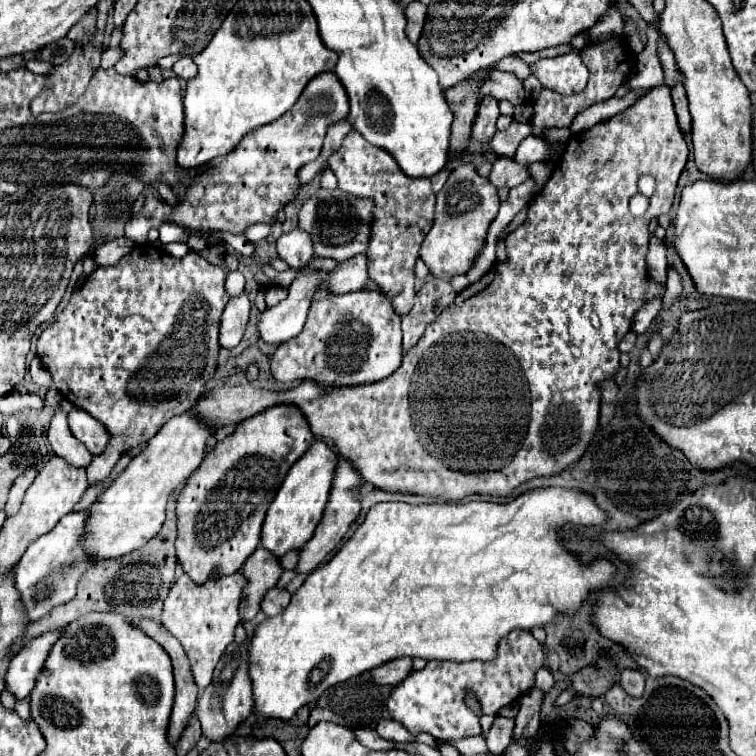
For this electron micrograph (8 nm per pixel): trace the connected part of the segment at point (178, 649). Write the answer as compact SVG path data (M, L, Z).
M138 619L134 623L138 629L142 629L148 637L152 637L158 645L164 647L164 651L170 655L172 665L174 665L174 681L176 681L176 701L170 717L170 741L176 745L186 721L196 709L196 699L198 699L198 687L194 685L194 677L190 673L190 661L180 645L178 639L174 639L166 629L162 629L160 623L152 619Z

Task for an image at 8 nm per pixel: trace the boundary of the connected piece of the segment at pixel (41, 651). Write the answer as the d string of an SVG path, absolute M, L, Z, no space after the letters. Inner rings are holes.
M56 629L50 633L44 633L42 637L26 643L22 653L14 655L10 669L6 673L6 687L16 695L16 699L24 699L32 693L34 681L38 677L38 671L42 671L42 665L50 653L52 641L56 641L64 629Z

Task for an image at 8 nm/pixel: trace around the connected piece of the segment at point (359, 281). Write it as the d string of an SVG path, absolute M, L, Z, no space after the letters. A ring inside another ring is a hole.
M358 255L342 261L340 267L326 277L324 287L328 287L332 293L350 293L364 289L368 281L370 277L368 277L366 255Z

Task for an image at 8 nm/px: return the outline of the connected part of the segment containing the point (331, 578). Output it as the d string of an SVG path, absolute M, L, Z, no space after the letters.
M540 487L524 491L514 497L510 503L490 503L490 501L470 501L470 503L432 503L432 505L408 505L402 501L396 503L376 503L368 509L364 523L358 525L354 535L336 551L336 555L318 567L306 577L302 587L292 595L290 605L278 617L264 619L252 637L250 645L250 677L254 685L254 707L262 717L290 719L304 703L314 703L328 685L346 681L364 671L370 671L384 661L394 657L422 657L426 661L472 661L472 659L494 659L498 655L498 645L514 629L532 631L534 627L546 627L556 617L576 617L590 593L600 591L606 583L616 577L616 567L610 559L598 557L584 563L582 557L570 551L564 541L558 537L560 531L574 527L600 527L606 523L606 511L600 509L592 493L582 489L564 489L564 487Z

